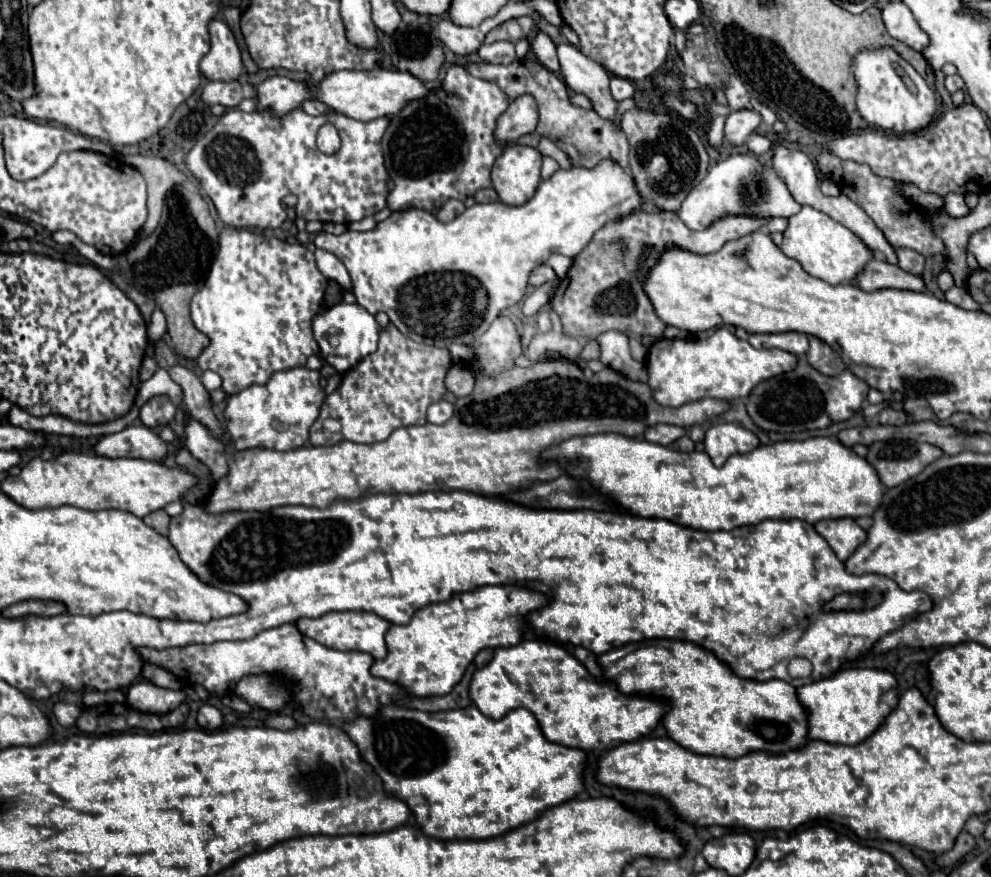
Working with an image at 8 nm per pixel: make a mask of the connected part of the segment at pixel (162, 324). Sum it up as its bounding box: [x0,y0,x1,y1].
[148,308,166,342]

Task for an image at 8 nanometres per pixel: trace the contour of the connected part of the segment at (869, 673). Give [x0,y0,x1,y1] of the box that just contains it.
[798,668,898,744]

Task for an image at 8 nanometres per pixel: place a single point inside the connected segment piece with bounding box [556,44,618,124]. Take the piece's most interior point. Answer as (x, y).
(582, 74)

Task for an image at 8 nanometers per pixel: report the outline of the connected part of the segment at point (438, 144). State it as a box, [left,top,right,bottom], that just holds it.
[382,66,510,212]

